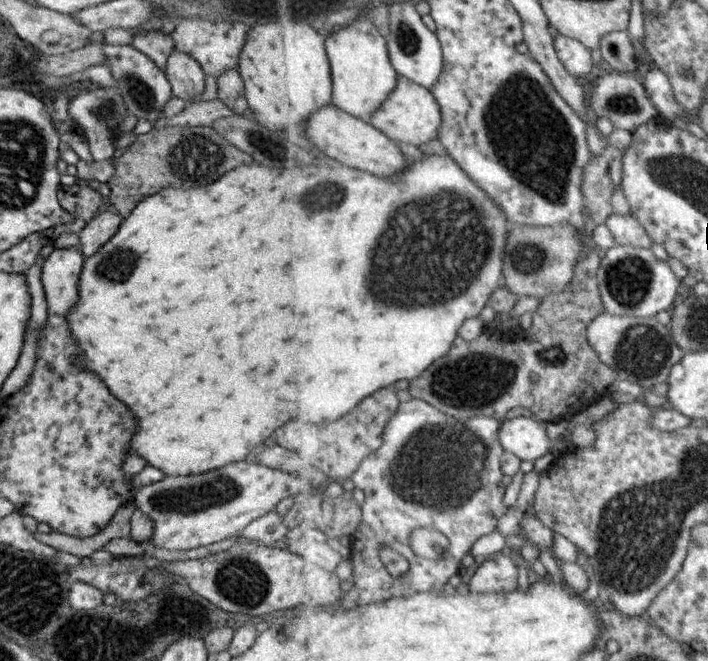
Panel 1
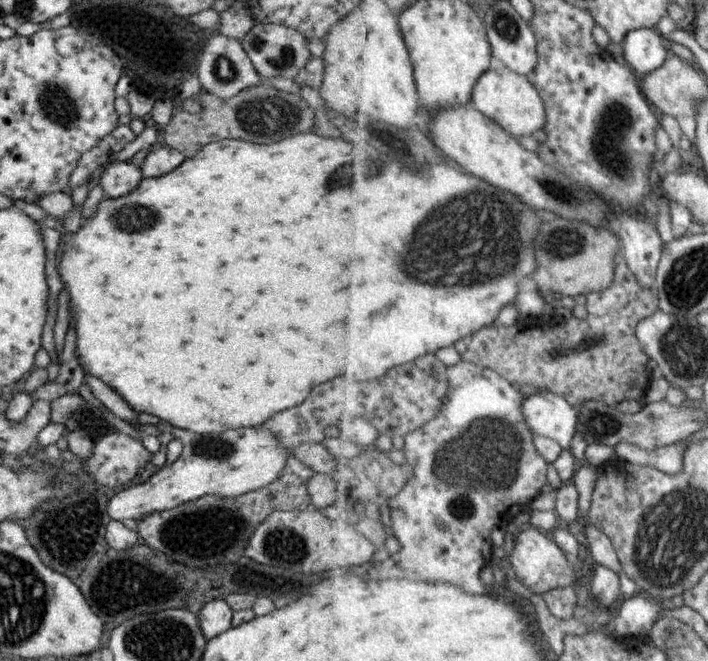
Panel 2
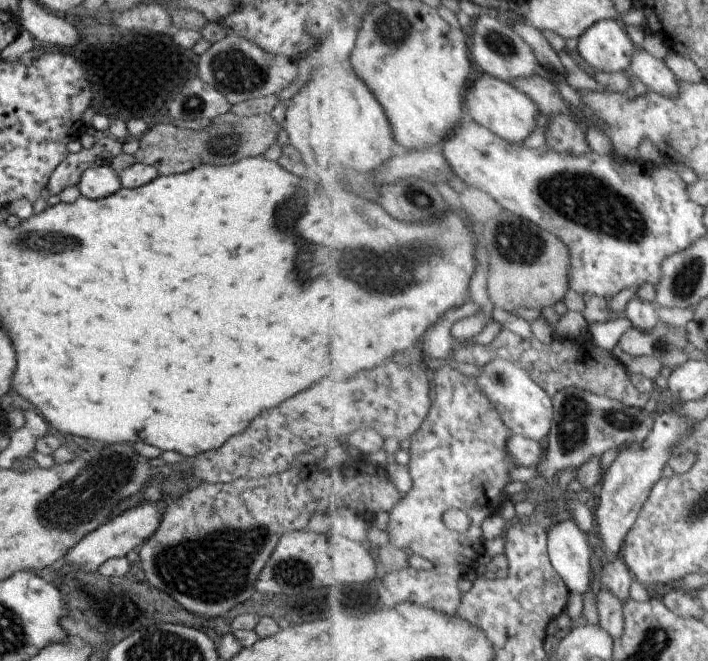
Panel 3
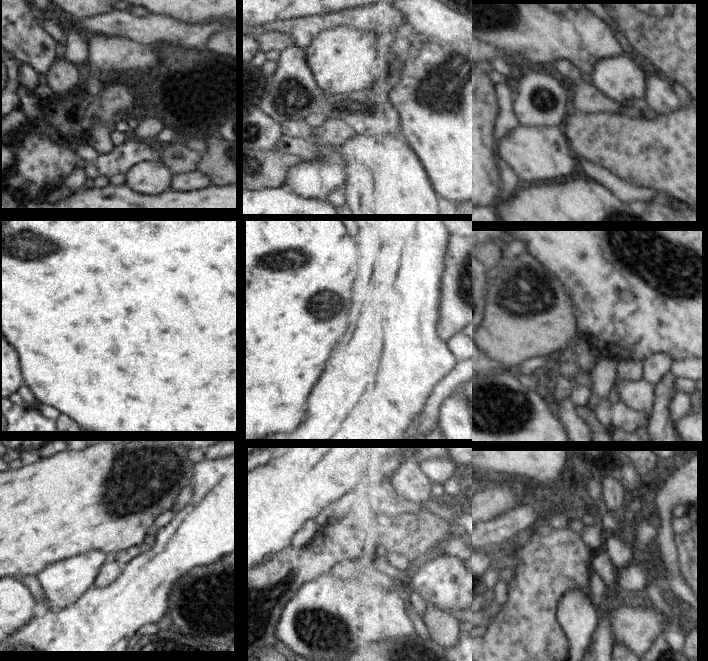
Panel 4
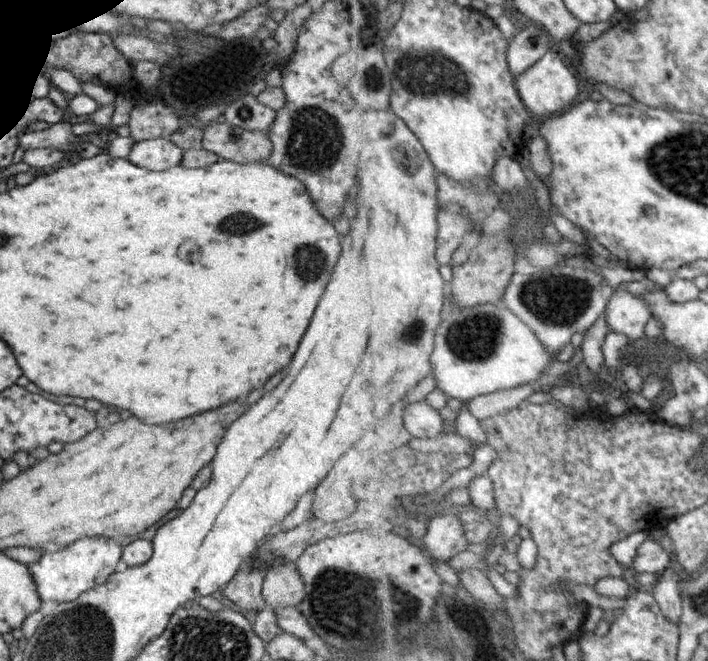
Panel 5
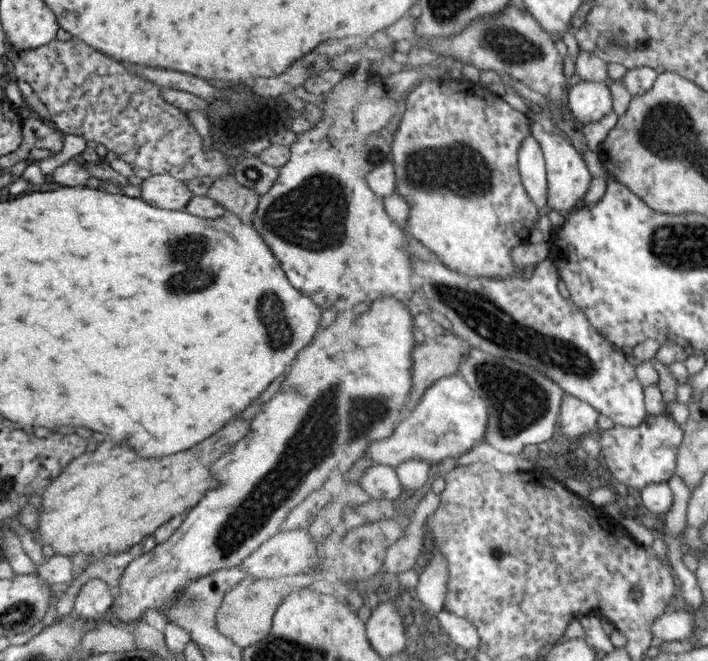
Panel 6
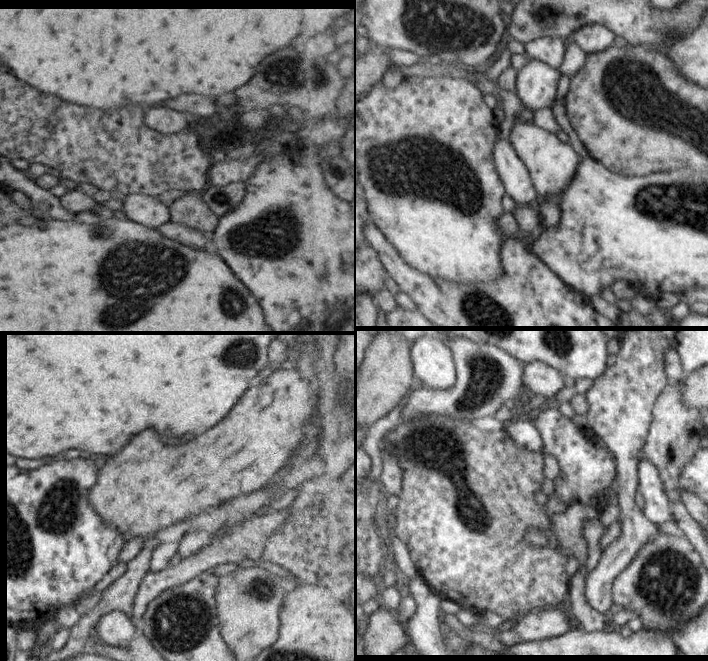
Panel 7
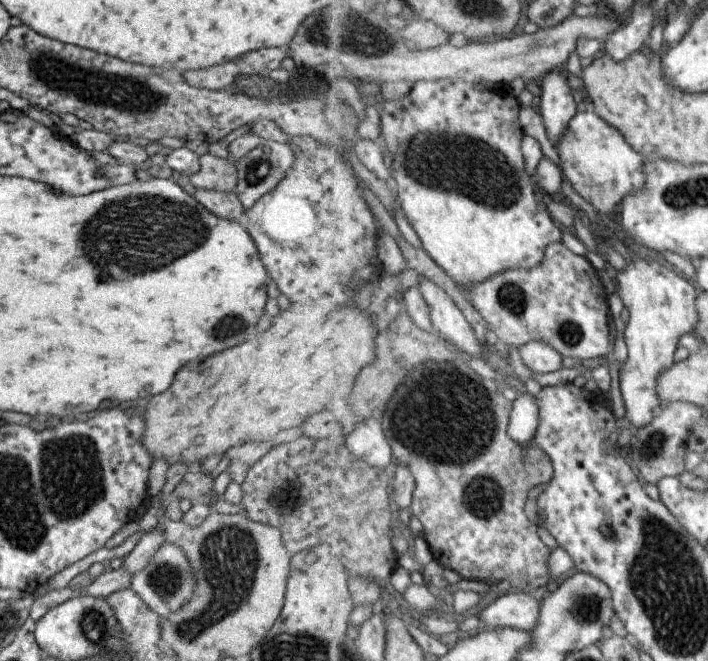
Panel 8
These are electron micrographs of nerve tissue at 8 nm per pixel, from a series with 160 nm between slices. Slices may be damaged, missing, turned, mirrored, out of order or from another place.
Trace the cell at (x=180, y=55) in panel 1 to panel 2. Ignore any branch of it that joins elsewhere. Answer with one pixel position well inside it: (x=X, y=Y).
(x=275, y=50)

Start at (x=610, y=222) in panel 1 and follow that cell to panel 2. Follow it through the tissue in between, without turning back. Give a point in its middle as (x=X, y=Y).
(x=707, y=208)

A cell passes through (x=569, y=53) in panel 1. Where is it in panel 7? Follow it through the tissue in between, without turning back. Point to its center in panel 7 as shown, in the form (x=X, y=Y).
(x=537, y=87)

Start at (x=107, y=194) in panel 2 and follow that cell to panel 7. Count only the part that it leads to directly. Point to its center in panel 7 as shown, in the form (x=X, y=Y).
(x=148, y=211)

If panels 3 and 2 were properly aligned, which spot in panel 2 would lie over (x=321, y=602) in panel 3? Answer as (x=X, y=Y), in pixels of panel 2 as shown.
(x=322, y=589)

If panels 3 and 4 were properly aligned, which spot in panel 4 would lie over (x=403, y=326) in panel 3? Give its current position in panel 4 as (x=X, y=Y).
(x=442, y=357)

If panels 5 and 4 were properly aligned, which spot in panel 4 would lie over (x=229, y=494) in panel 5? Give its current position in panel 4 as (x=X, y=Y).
(x=201, y=521)

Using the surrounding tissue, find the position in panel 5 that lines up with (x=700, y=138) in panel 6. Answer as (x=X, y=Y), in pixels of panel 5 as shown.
(x=698, y=40)

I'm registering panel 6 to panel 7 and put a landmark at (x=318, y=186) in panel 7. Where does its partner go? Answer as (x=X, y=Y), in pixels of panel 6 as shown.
(x=362, y=186)

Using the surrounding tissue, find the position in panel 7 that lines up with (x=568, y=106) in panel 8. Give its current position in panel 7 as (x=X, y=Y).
(x=546, y=124)

